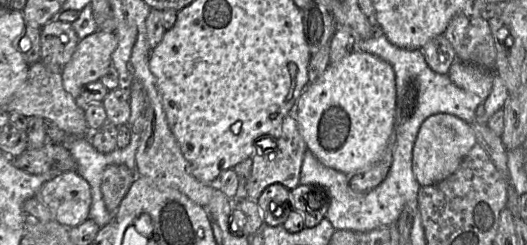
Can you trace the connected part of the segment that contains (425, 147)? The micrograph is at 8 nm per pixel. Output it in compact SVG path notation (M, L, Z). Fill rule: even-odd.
M437 113L426 118L420 126L412 151L412 170L419 185L432 185L453 174L475 143L471 125L455 115Z

